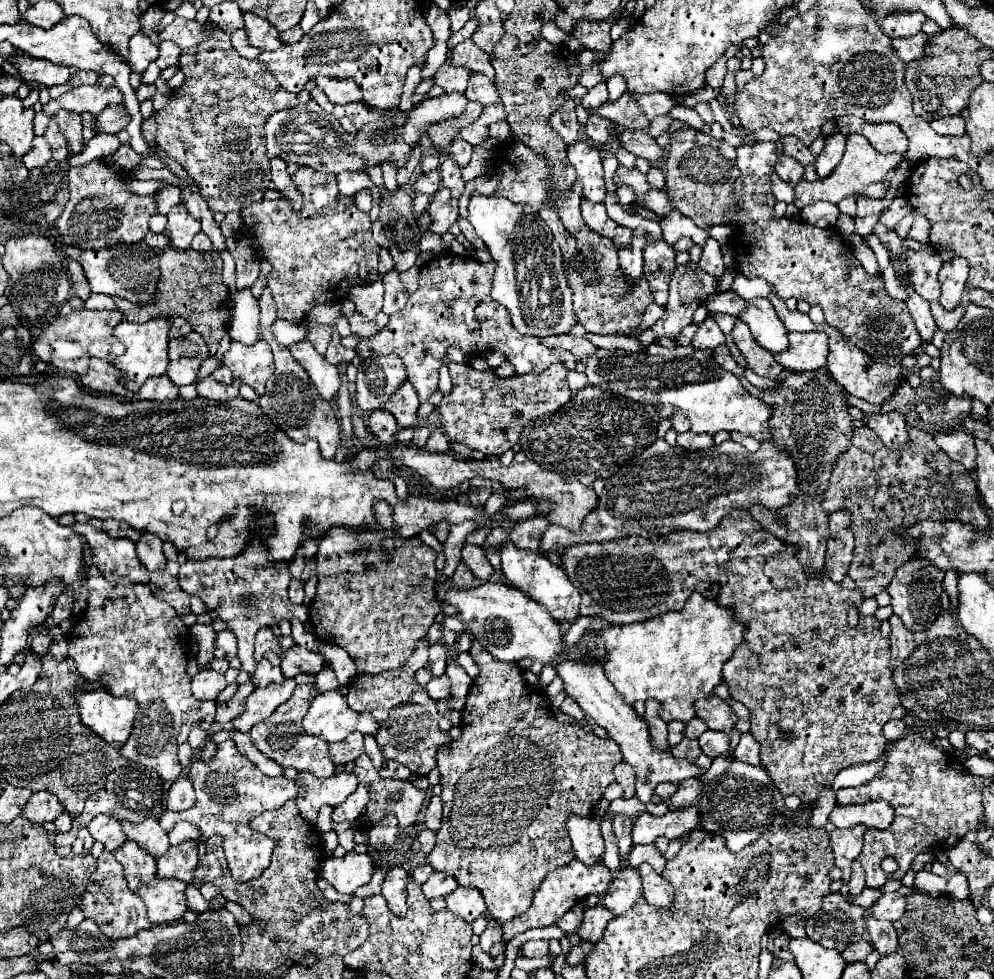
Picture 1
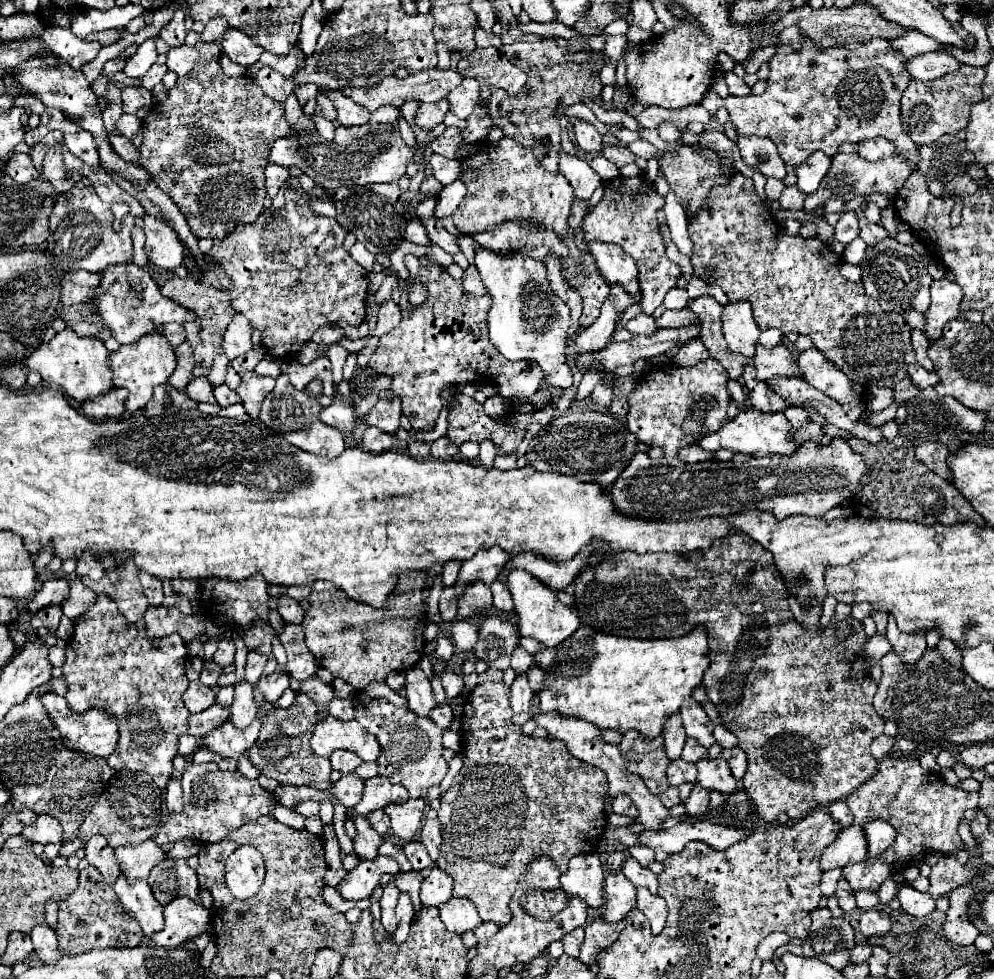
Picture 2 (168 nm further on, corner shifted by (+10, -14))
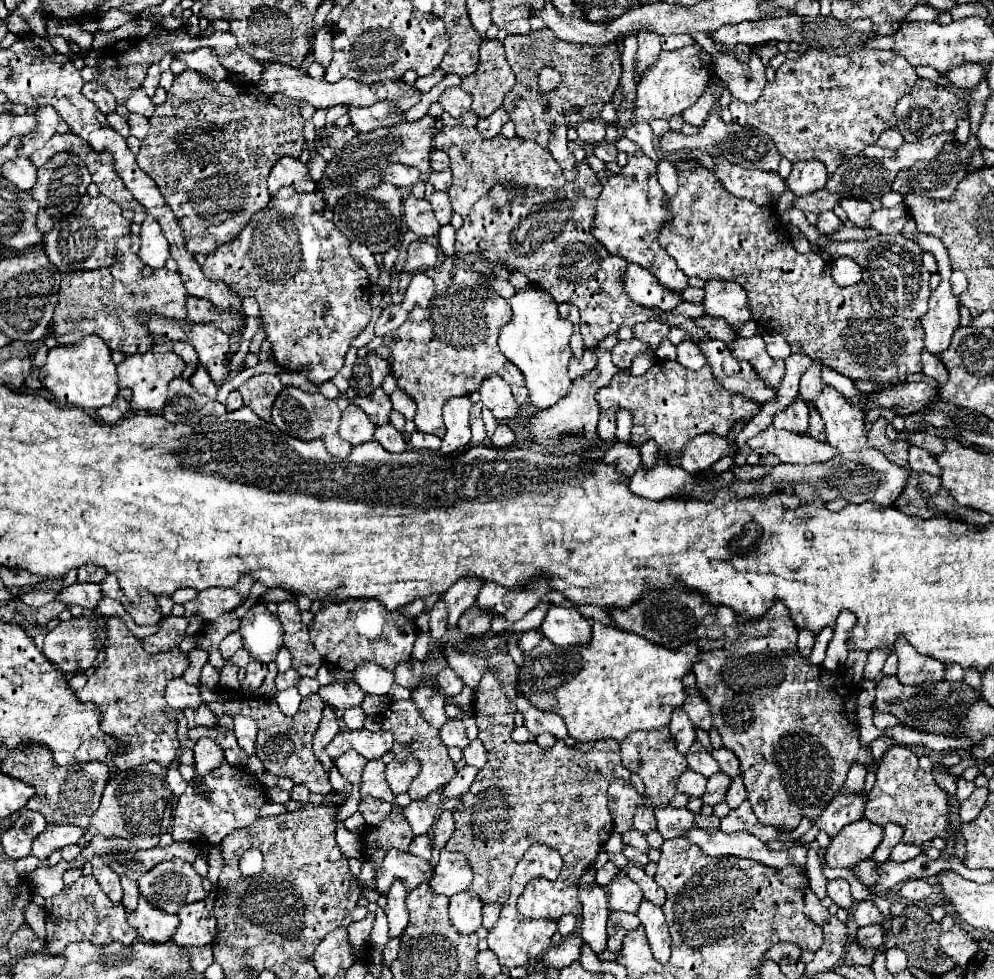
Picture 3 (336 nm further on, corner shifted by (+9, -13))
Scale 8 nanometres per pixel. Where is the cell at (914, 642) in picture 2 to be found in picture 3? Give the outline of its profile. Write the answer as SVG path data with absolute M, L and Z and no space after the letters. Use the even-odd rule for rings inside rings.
M897 641L895 653L899 657L897 679L903 685L921 685L945 679L945 667L931 657L921 657L919 653L913 653L907 641Z

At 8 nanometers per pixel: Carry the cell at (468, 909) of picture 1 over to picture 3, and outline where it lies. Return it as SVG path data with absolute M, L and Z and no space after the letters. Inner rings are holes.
M457 893L449 903L449 919L459 933L475 933L481 927L483 903L471 893Z

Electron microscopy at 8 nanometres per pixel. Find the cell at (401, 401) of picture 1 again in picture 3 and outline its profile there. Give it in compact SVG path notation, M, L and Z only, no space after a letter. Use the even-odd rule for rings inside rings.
M375 389L367 397L355 397L353 403L357 407L361 407L375 425L389 423L389 413L391 413L393 405L391 405L391 401L389 401L389 397L387 397L387 393L383 389Z

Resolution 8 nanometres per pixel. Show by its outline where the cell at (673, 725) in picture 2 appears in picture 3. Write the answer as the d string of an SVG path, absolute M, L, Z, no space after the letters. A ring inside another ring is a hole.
M677 707L673 711L673 717L671 717L671 723L669 723L669 729L677 741L677 749L681 753L687 753L689 747L697 741L695 737L695 727L691 723L691 719L687 717L687 713L683 711L683 707Z

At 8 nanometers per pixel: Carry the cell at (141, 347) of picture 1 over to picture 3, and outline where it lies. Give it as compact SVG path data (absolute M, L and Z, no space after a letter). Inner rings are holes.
M143 353L143 355L135 355L135 357L125 357L125 361L121 365L117 365L117 375L119 375L119 387L129 387L133 391L133 399L131 399L131 409L137 413L161 413L159 409L165 407L167 401L167 387L169 381L175 377L181 377L185 369L185 363L181 361L181 357L177 357L175 353Z

